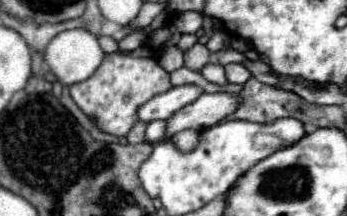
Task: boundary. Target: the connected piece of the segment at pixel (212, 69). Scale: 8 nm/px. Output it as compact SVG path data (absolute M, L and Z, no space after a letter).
M206 64L204 70L202 70L202 76L208 80L208 82L214 82L218 86L226 86L228 80L226 80L226 74L224 74L224 66L220 64Z

